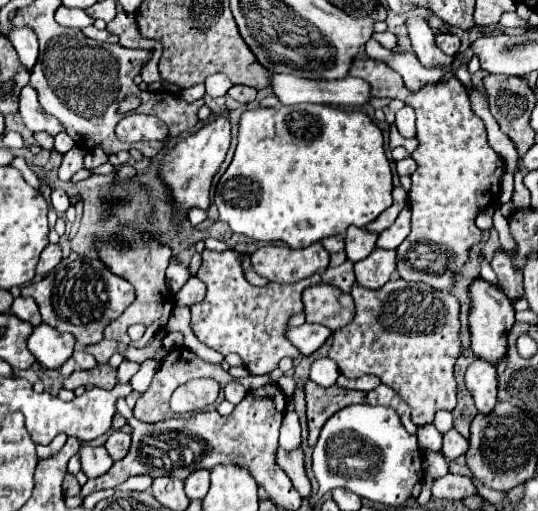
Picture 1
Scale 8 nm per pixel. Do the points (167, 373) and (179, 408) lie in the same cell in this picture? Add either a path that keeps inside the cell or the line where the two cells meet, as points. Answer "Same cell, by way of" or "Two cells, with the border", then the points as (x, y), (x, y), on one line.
Two cells, with the border (178, 416), (170, 408), (170, 400), (174, 390), (190, 380), (203, 377), (216, 380), (216, 382), (220, 383), (221, 387), (216, 402), (205, 410)

